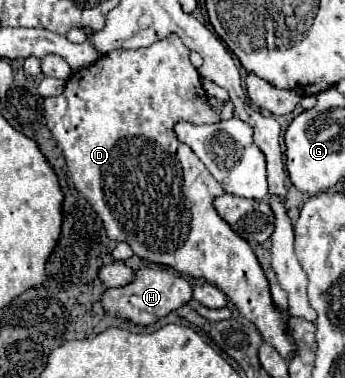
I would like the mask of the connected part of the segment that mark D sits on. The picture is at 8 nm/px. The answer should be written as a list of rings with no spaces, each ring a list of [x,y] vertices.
[[[166,37],[162,43],[154,43],[150,47],[144,47],[144,49],[114,49],[110,53],[106,53],[102,59],[98,59],[94,65],[82,69],[82,71],[76,71],[66,87],[64,87],[64,93],[58,95],[58,97],[48,97],[44,101],[44,115],[46,115],[46,123],[52,131],[52,135],[56,137],[58,141],[58,147],[62,149],[64,157],[66,157],[66,165],[68,165],[68,171],[72,175],[72,181],[74,181],[74,187],[88,199],[88,203],[92,205],[92,209],[102,217],[104,221],[104,229],[106,229],[106,235],[114,241],[126,241],[134,253],[142,259],[148,259],[152,263],[160,263],[160,265],[168,265],[172,269],[176,269],[178,273],[182,275],[190,275],[190,277],[196,277],[196,279],[206,279],[208,283],[212,285],[218,285],[218,289],[222,289],[222,293],[238,307],[238,311],[250,319],[260,335],[264,337],[266,343],[270,343],[286,361],[290,361],[294,357],[294,353],[298,353],[298,345],[288,329],[288,313],[286,311],[280,311],[276,305],[274,305],[274,299],[270,295],[270,285],[268,285],[268,279],[252,251],[252,247],[248,245],[248,241],[242,241],[242,237],[238,237],[230,225],[226,225],[226,221],[222,221],[222,217],[218,217],[218,211],[214,209],[214,199],[220,197],[224,193],[222,185],[208,173],[208,169],[204,167],[204,163],[194,155],[194,151],[188,147],[188,145],[182,145],[172,127],[176,121],[180,119],[186,119],[188,123],[194,123],[194,125],[204,125],[204,123],[218,123],[220,115],[216,111],[212,111],[212,107],[208,105],[208,99],[206,99],[206,93],[202,89],[202,83],[200,83],[200,75],[196,71],[196,67],[190,63],[188,59],[190,55],[190,49],[186,49],[184,43],[178,41],[178,37]]]

